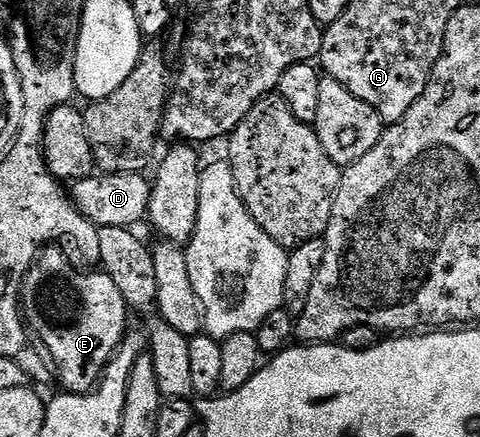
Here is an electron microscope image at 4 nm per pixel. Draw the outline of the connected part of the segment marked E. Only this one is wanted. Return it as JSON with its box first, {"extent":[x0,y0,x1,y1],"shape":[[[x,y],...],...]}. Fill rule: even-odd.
{"extent":[22,244,130,394],"shape":[[[52,244],[41,250],[40,257],[28,270],[22,287],[22,318],[38,339],[39,345],[51,358],[55,377],[64,385],[61,387],[69,394],[90,394],[99,386],[104,371],[124,341],[130,326],[130,309],[110,275],[103,272],[83,274],[82,271],[75,270],[71,260],[59,250],[60,248],[59,245]]]}

